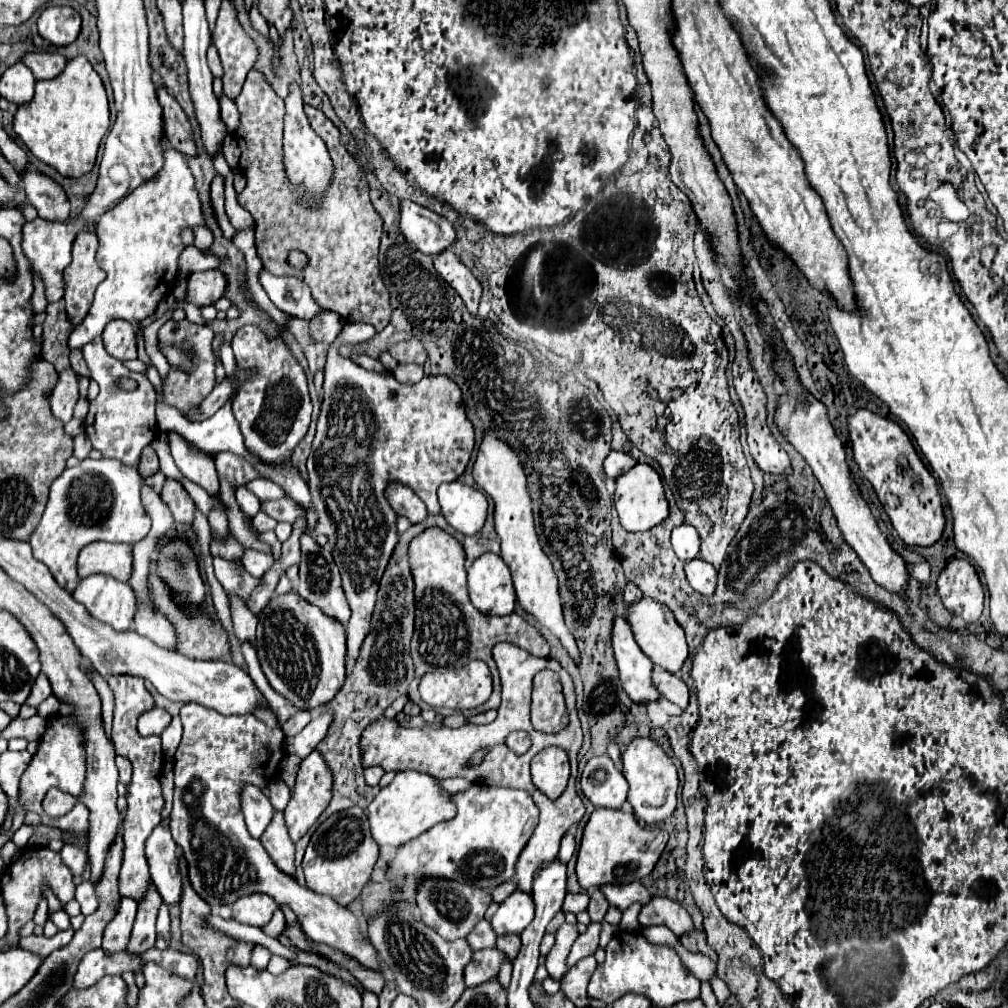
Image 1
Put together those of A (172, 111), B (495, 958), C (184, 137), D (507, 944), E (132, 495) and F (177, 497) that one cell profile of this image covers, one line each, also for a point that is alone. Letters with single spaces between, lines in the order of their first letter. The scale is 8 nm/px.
A C
B
D
E
F

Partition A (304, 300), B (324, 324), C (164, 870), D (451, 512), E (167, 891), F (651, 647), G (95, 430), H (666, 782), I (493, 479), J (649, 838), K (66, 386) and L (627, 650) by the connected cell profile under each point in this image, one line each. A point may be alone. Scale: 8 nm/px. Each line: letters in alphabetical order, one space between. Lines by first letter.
A
B
C E
D
F
G
H
I
J
K
L

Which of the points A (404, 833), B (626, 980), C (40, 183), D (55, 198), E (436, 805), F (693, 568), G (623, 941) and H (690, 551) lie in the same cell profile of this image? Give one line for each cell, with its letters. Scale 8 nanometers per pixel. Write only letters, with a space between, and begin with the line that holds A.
A E
B G
C D
F
H

